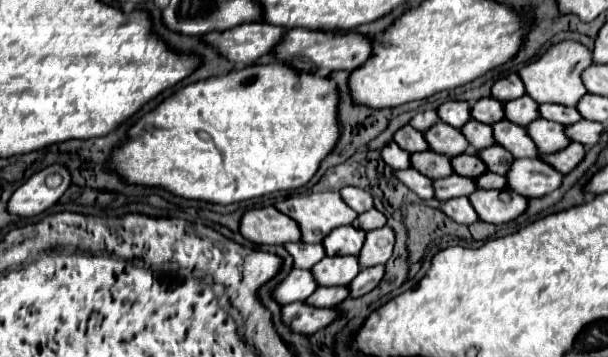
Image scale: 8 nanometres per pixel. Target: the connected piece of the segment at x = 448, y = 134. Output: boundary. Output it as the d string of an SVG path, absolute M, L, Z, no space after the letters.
M437 122L427 132L423 132L423 138L425 142L429 142L429 150L437 154L445 154L449 158L459 156L469 148L469 142L465 142L463 134L457 128L443 122Z

